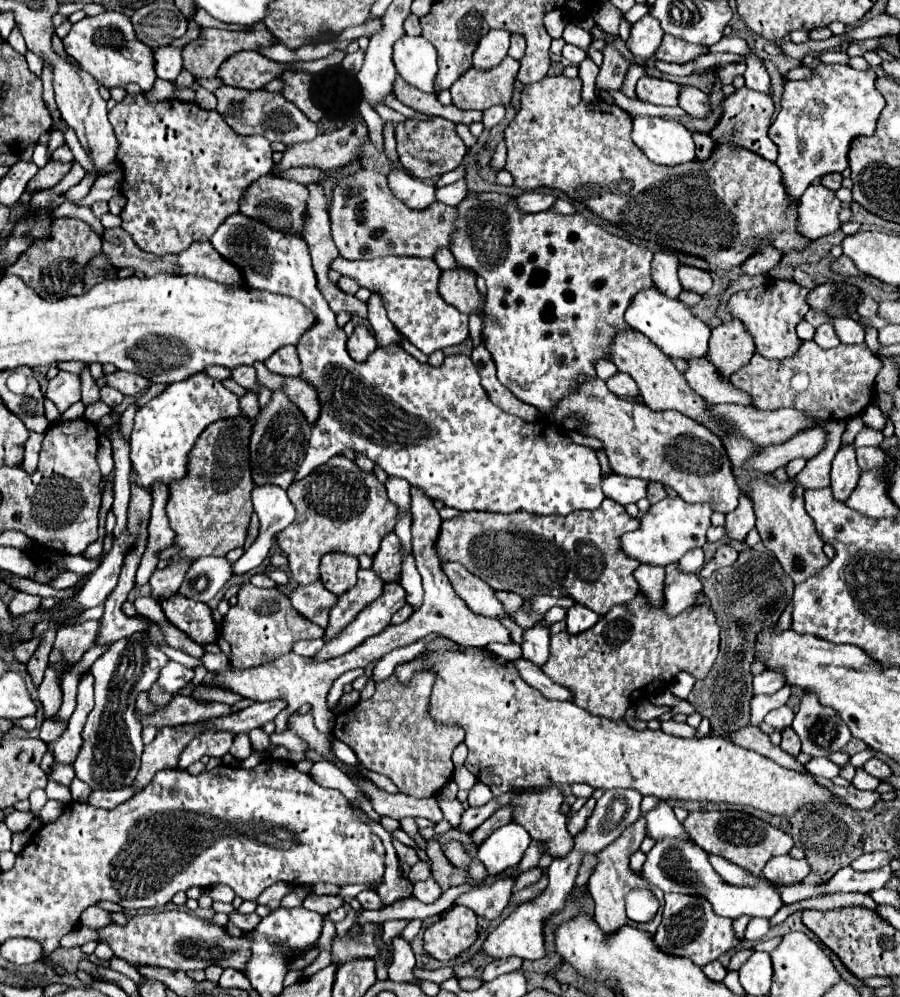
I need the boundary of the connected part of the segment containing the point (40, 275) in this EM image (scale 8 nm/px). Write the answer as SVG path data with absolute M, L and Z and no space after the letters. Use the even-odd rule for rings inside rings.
M57 218L51 222L51 236L43 240L35 240L23 256L3 274L15 274L19 276L27 286L31 286L41 298L45 300L59 300L65 296L79 296L83 294L83 276L85 276L85 266L89 264L91 258L101 254L101 238L91 230L89 224L77 218Z

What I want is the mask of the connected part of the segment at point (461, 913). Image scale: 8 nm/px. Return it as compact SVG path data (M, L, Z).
M455 906L445 918L425 930L425 950L437 960L451 960L477 938L477 914L467 906Z

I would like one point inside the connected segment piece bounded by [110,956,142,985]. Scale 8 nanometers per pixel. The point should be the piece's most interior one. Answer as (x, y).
(118, 964)

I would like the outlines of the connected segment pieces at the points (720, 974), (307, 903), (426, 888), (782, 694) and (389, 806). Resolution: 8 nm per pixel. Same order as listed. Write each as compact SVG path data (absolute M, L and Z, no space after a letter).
M713 960L713 962L709 962L707 966L703 966L703 972L705 972L705 976L709 978L709 980L723 980L725 978L725 974L727 974L727 970L721 966L721 962L719 960Z
M312 893L305 898L302 906L319 914L327 915L332 910L341 907L343 903L344 900L337 896L319 896Z
M431 876L431 878L425 880L425 882L413 884L413 896L415 896L417 900L425 902L425 904L433 904L435 900L441 898L441 888L439 888L439 884L435 882L435 878Z
M783 686L779 692L771 694L771 696L753 696L751 700L751 718L749 718L749 724L751 726L759 726L763 722L763 718L779 708L779 706L785 706L787 700L791 696L791 688L789 686Z
M347 772L347 776L363 790L365 798L373 804L375 812L381 816L391 816L395 820L401 820L405 816L421 816L421 818L429 818L431 822L439 822L443 818L441 808L437 806L437 798L413 798L407 794L389 794L381 788L377 788L369 778L357 774L357 772Z

